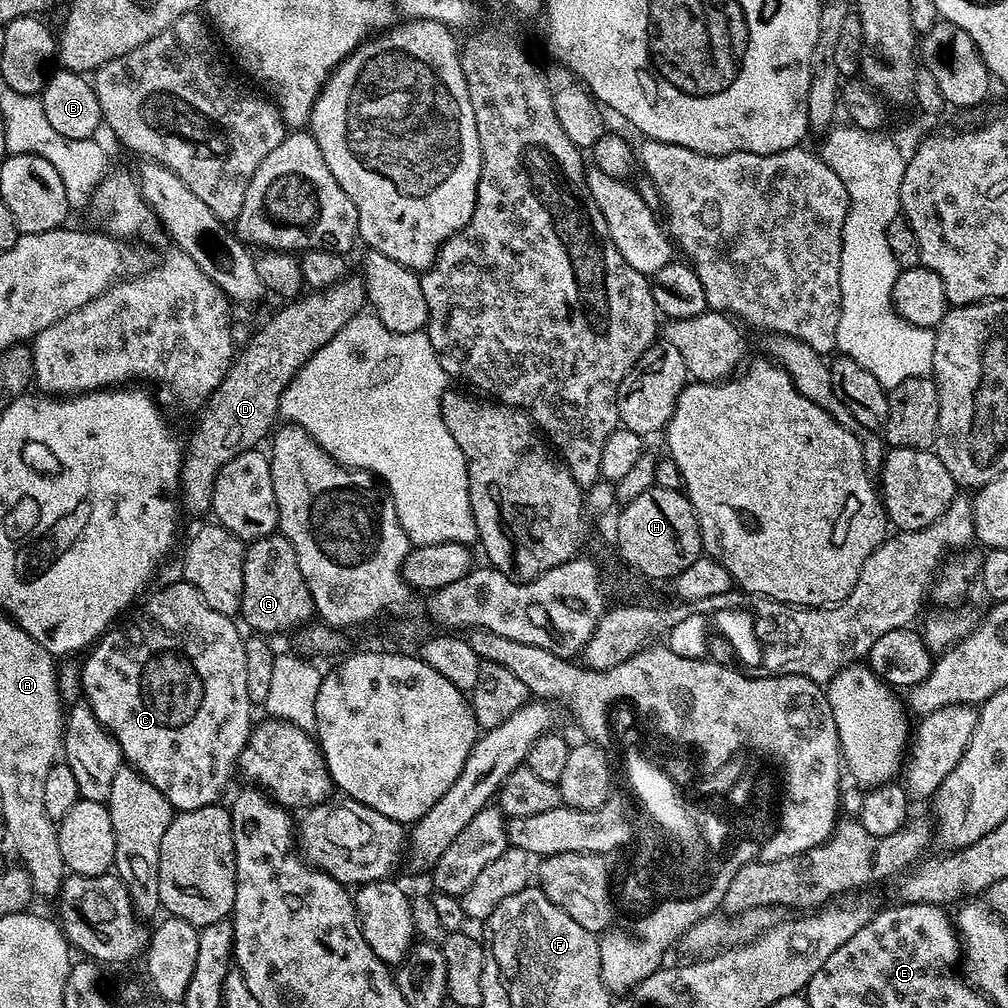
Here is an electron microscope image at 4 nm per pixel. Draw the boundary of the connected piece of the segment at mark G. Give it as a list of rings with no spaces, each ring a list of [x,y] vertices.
[[[273,534],[264,536],[261,540],[253,540],[244,549],[244,562],[242,566],[242,602],[240,612],[249,624],[251,631],[256,634],[269,634],[268,632],[288,632],[299,629],[313,619],[314,609],[312,595],[306,586],[306,578],[302,578],[302,569],[298,567],[298,554],[294,546],[285,536]]]

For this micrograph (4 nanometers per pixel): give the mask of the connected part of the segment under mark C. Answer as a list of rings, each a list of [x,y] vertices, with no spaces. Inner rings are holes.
[[[187,582],[179,583],[168,584],[165,588],[158,589],[152,597],[149,595],[143,601],[144,605],[141,603],[127,619],[109,628],[96,641],[91,651],[83,657],[85,660],[82,660],[80,670],[80,686],[83,699],[94,710],[100,725],[118,742],[121,757],[137,772],[143,774],[150,782],[150,786],[158,786],[158,790],[162,790],[162,794],[166,794],[166,798],[172,803],[176,812],[185,812],[186,810],[198,810],[202,806],[217,803],[221,799],[220,795],[223,794],[232,772],[234,776],[240,752],[247,746],[248,736],[253,730],[252,711],[254,711],[254,705],[250,694],[246,694],[246,650],[244,649],[244,636],[236,629],[237,621],[226,614],[218,614],[218,610],[206,606],[206,602],[198,594],[194,585]]]

